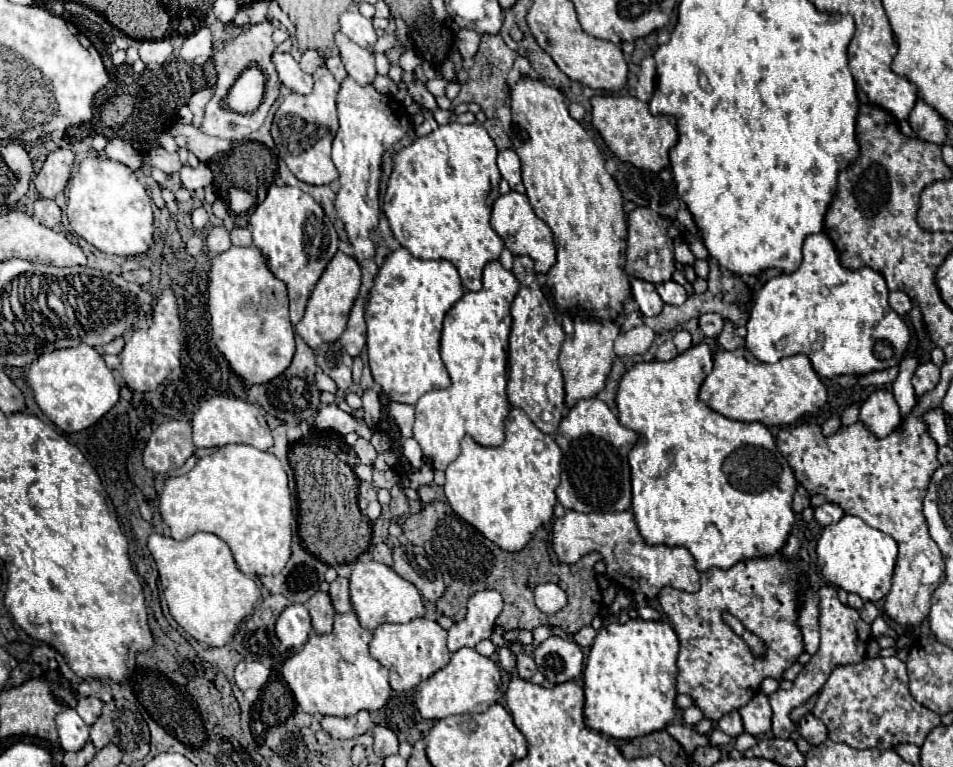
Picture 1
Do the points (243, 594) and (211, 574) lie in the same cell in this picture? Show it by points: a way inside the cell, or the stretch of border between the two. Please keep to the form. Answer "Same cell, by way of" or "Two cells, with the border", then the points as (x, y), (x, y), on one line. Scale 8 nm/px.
Same cell, by way of (229, 584)

